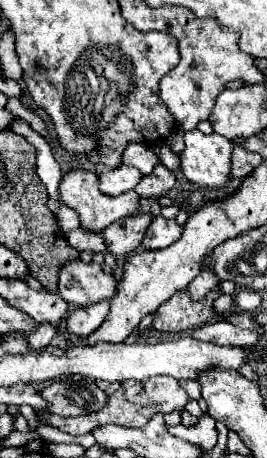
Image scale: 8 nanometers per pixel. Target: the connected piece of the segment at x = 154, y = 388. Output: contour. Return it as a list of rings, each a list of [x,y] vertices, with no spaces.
[[[156,376],[156,378],[148,378],[144,382],[140,380],[126,380],[122,382],[122,386],[110,396],[108,404],[88,416],[80,416],[80,418],[62,418],[56,414],[48,414],[42,416],[40,422],[48,422],[54,428],[68,432],[68,434],[88,434],[98,426],[106,426],[106,424],[118,424],[118,426],[126,426],[126,428],[142,428],[144,424],[148,424],[152,420],[154,414],[168,414],[174,410],[184,410],[188,404],[188,394],[184,392],[184,388],[180,386],[178,380],[172,380],[170,376]]]

